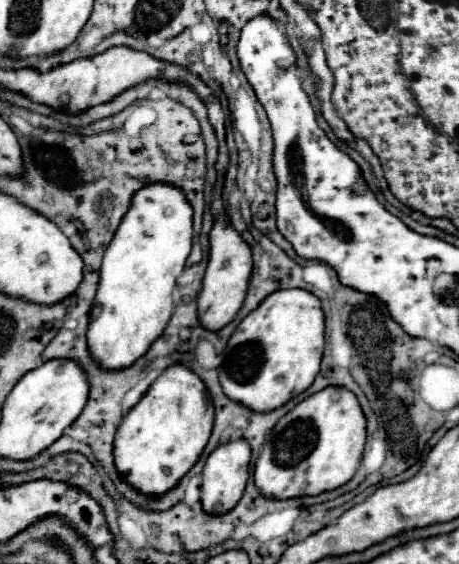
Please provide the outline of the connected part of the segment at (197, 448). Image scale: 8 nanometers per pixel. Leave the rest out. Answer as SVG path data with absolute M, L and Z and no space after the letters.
M184 365L168 367L118 427L114 439L118 473L146 497L166 495L202 455L210 439L212 421L214 407L204 383Z

